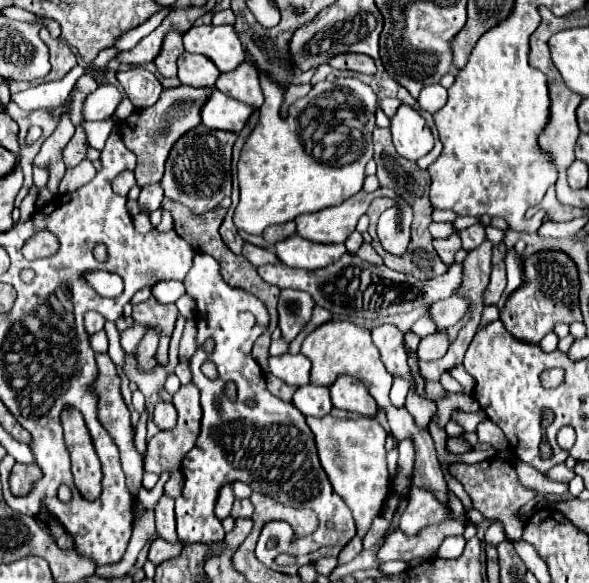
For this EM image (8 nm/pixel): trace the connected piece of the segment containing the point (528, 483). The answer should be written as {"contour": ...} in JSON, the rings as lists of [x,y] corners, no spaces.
{"contour":[[[515,459],[514,467],[518,475],[519,482],[526,488],[539,493],[562,495],[568,492],[568,484],[551,481],[537,469]]]}

